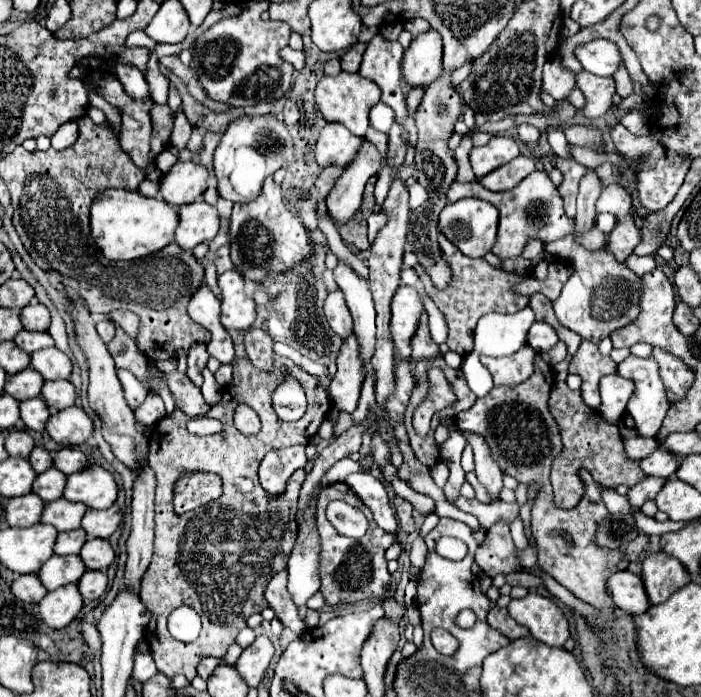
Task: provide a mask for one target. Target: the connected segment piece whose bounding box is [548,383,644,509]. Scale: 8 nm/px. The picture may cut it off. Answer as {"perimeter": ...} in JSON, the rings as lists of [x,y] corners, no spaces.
{"perimeter":[[[556,383],[550,393],[548,405],[554,419],[560,423],[562,443],[564,443],[564,451],[560,457],[556,457],[550,474],[554,503],[558,507],[564,507],[564,509],[576,507],[576,503],[580,501],[580,495],[584,495],[582,481],[578,477],[580,469],[588,469],[594,481],[598,481],[604,487],[618,487],[618,485],[632,487],[644,479],[644,473],[640,471],[638,461],[630,461],[624,455],[624,445],[622,445],[618,427],[604,423],[604,419],[600,419],[600,415],[582,401],[580,391],[568,389],[566,383]]]}

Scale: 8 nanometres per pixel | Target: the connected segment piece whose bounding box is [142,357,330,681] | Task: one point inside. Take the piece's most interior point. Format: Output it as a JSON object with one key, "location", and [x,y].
{"location":[215,559]}

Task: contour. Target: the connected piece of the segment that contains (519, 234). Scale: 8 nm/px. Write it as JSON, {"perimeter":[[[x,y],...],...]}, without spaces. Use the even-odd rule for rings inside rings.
{"perimeter":[[[536,169],[534,173],[524,177],[514,189],[504,191],[504,193],[494,193],[494,191],[484,189],[478,179],[472,183],[456,183],[454,181],[452,187],[448,189],[450,203],[456,203],[458,199],[464,199],[464,197],[484,199],[500,211],[498,239],[496,239],[496,245],[492,247],[492,253],[500,259],[518,257],[528,239],[536,237],[536,239],[542,239],[544,243],[550,243],[550,241],[556,241],[556,239],[562,239],[566,235],[576,233],[576,223],[564,215],[562,197],[560,197],[558,189],[554,187],[554,183],[546,175],[546,171],[540,171],[540,169]]]}

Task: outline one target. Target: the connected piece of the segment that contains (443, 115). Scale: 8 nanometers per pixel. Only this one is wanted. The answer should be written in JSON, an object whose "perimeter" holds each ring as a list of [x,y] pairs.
{"perimeter":[[[442,71],[442,75],[428,87],[416,115],[416,127],[418,127],[418,143],[416,143],[416,167],[418,167],[418,183],[426,189],[436,191],[438,195],[444,195],[450,183],[456,177],[456,163],[452,159],[450,149],[446,147],[450,135],[454,133],[454,123],[462,113],[462,99],[456,89],[450,85],[450,71]]]}

